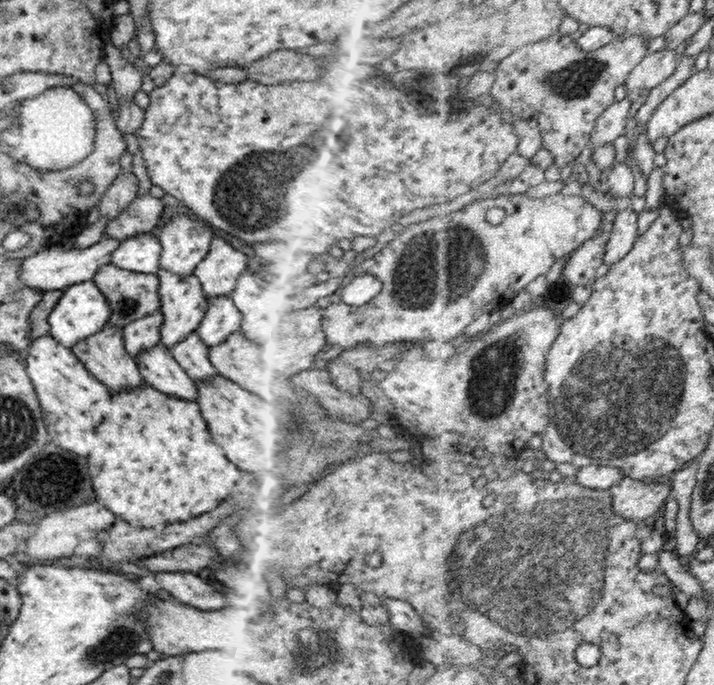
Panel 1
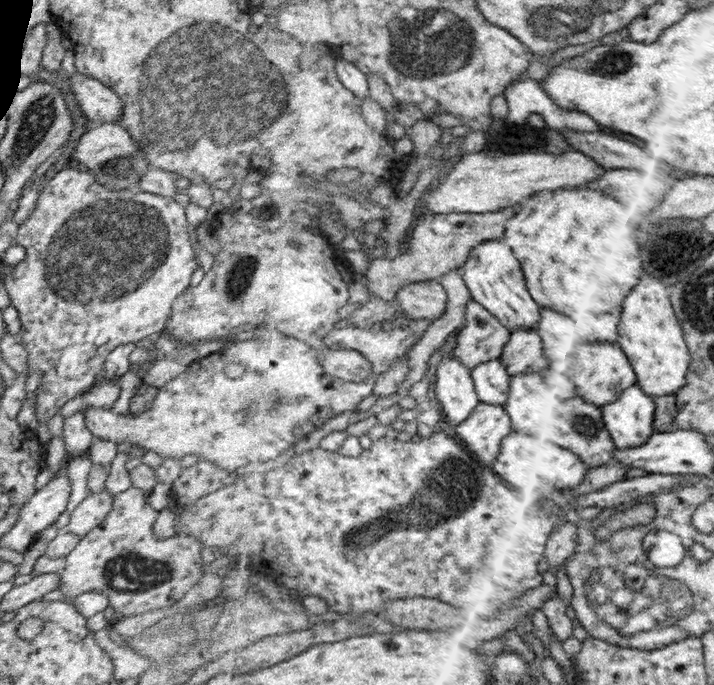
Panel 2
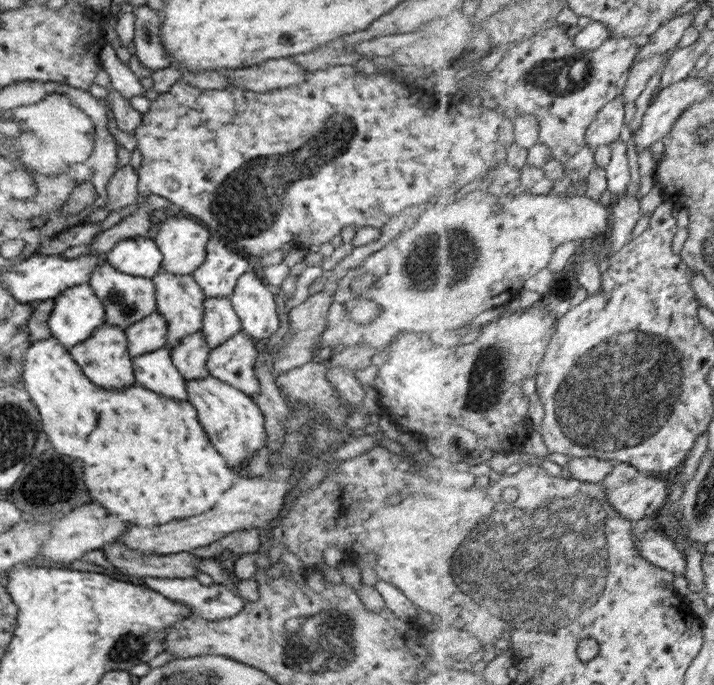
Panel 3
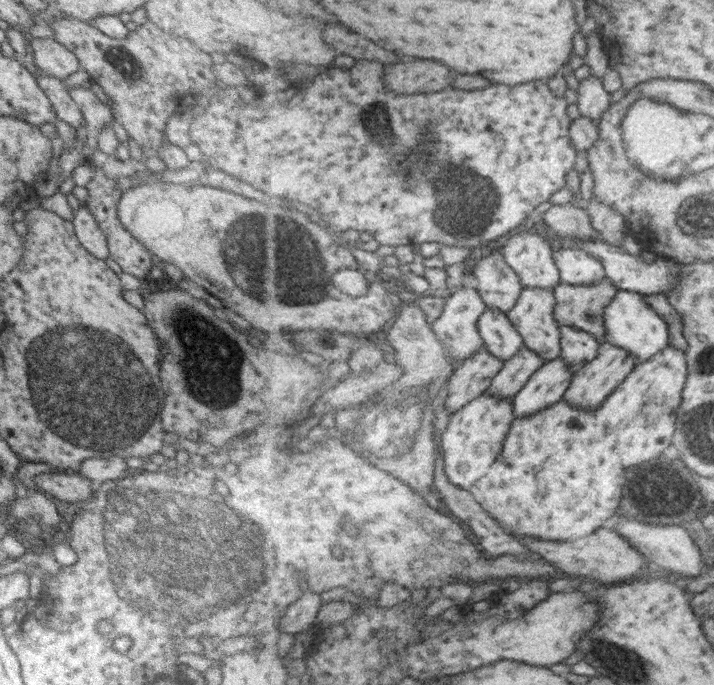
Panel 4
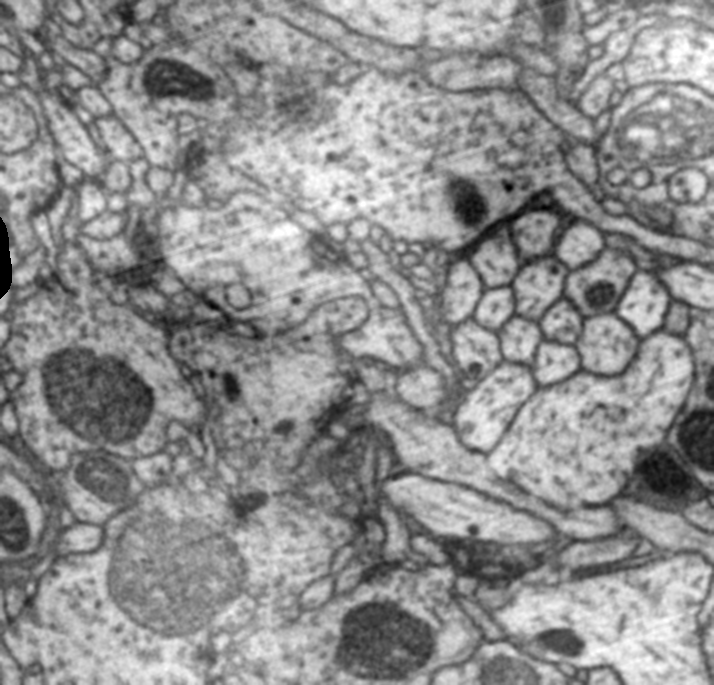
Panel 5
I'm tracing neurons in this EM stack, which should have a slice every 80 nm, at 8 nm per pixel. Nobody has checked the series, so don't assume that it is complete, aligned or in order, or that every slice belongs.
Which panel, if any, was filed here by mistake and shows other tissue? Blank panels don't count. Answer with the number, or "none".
none

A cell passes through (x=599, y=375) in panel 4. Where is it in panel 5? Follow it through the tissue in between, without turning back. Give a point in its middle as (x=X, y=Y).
(x=608, y=346)

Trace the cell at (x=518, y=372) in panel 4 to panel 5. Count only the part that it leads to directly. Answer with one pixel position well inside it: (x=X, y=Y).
(x=520, y=338)

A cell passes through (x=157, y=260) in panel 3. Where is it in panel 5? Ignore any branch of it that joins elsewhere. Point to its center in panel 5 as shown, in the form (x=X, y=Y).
(x=582, y=242)

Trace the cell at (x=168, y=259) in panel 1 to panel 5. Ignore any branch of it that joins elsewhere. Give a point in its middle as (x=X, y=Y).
(x=535, y=231)

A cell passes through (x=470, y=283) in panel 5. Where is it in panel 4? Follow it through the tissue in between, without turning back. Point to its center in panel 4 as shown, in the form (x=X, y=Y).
(x=458, y=326)

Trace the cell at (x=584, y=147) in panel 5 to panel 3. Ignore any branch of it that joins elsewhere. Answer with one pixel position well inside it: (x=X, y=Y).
(x=121, y=191)

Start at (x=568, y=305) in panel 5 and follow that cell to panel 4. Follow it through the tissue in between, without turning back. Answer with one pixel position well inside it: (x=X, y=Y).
(x=578, y=349)

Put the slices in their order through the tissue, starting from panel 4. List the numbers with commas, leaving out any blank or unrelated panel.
4, 1, 3, 2, 5

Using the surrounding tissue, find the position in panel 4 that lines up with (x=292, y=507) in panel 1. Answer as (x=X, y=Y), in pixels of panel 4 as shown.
(x=418, y=500)

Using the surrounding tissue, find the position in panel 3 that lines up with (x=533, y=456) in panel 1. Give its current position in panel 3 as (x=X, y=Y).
(x=535, y=448)

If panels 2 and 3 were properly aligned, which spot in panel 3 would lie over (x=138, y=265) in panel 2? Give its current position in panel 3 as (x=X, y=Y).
(x=584, y=384)

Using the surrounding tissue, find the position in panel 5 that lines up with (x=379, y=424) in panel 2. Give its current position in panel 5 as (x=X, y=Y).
(x=388, y=257)

